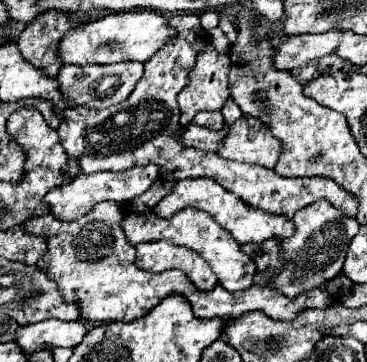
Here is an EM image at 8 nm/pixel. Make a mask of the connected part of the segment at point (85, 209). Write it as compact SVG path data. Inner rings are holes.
M154 164L148 166L136 166L130 168L126 172L94 172L94 174L78 174L72 182L68 182L66 186L56 186L56 190L50 190L44 196L44 202L48 202L50 212L62 220L62 222L72 222L76 218L82 218L84 214L88 214L94 204L104 202L104 200L114 200L118 204L122 202L130 202L136 196L144 194L152 182L158 178L158 168Z

